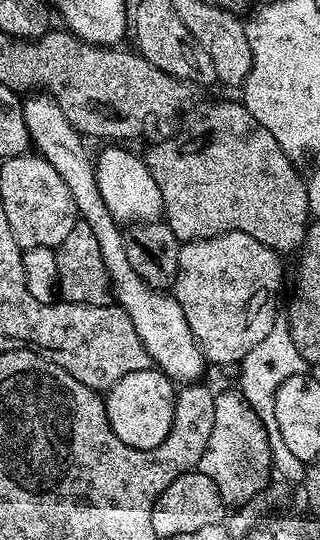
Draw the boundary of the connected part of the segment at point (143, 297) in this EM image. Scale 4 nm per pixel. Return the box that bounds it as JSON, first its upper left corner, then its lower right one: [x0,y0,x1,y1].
[23,94,207,383]

